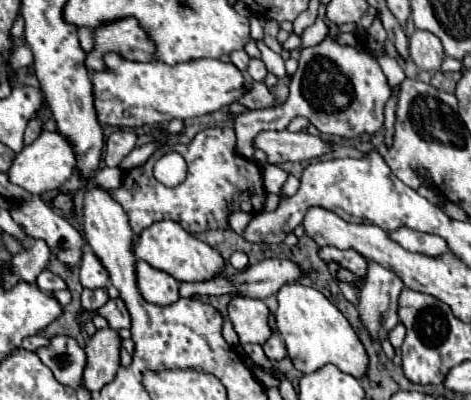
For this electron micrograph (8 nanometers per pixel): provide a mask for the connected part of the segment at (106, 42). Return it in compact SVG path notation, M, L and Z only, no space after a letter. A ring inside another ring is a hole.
M127 16L125 20L113 20L113 24L101 24L101 28L93 30L93 50L85 54L85 68L89 72L101 72L105 68L105 52L113 52L121 56L123 60L137 60L137 62L153 62L153 44L149 44L149 36L145 36L145 30L133 16Z

